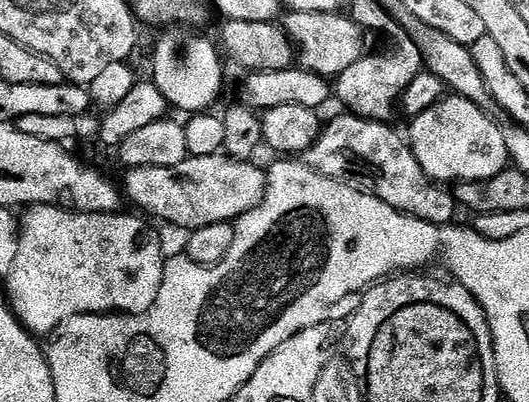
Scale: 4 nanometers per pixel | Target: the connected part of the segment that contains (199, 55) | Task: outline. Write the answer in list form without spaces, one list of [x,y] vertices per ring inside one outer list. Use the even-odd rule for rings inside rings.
[[[171,25],[164,28],[154,47],[151,57],[151,80],[159,87],[166,102],[196,115],[208,112],[212,106],[210,101],[218,99],[223,85],[223,69],[221,67],[220,50],[203,35],[193,33],[192,28],[185,25]]]

